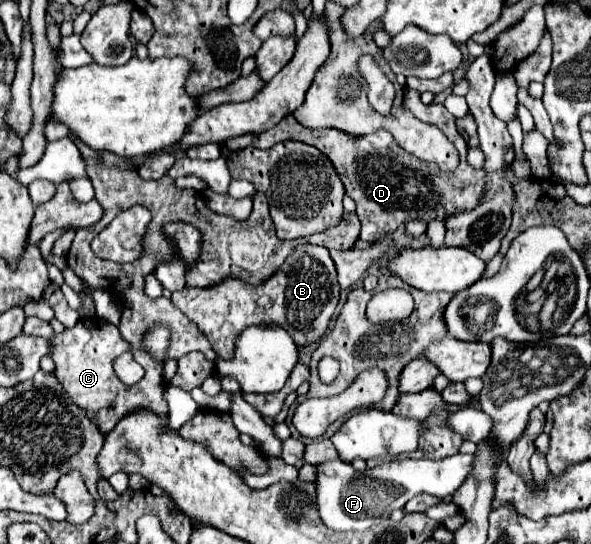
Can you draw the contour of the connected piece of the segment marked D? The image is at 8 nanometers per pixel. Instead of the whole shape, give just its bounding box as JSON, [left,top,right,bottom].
[226,102,486,242]

